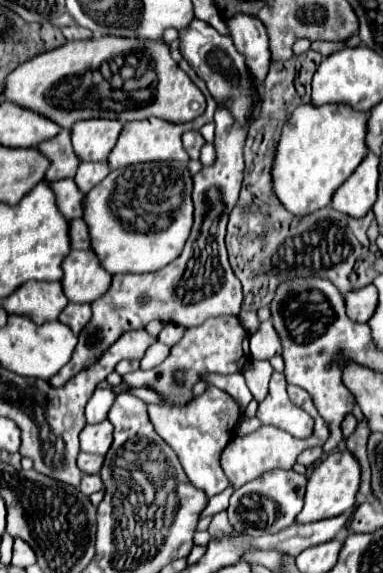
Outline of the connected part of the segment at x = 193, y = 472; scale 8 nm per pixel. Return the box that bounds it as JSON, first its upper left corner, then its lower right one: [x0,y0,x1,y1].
[148,387,240,499]

